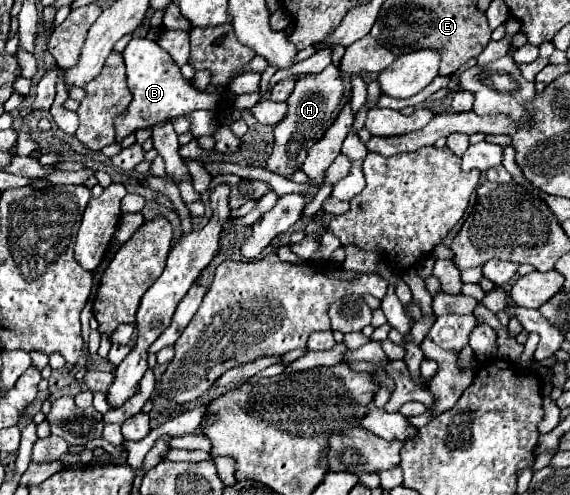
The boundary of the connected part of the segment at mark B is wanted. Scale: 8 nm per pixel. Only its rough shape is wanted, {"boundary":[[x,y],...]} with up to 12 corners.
{"boundary":[[154,40],[122,52],[132,102],[114,118],[116,142],[142,128],[216,110]]}

